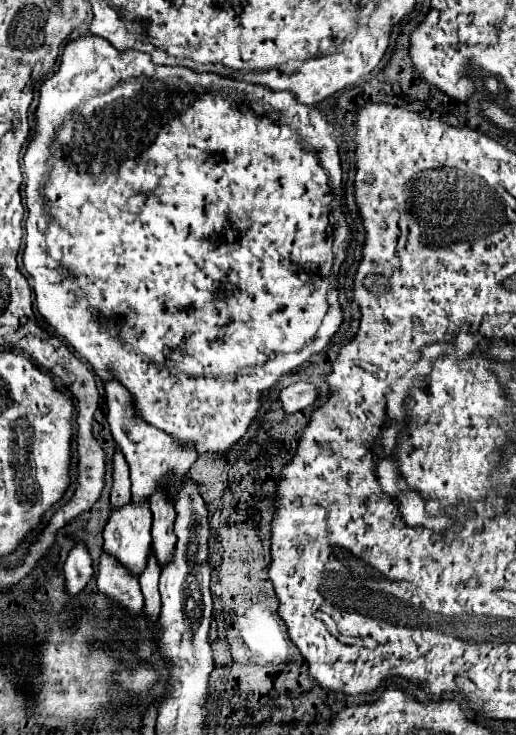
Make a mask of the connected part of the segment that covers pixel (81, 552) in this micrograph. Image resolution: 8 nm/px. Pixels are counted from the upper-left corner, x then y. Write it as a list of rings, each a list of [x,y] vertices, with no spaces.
[[[77,544],[71,550],[63,572],[65,572],[65,592],[69,596],[77,596],[93,576],[91,558],[89,558],[89,554],[87,554],[83,544]]]

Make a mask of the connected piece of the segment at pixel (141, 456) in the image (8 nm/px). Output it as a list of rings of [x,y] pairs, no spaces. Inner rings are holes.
[[[111,380],[105,384],[105,396],[107,396],[107,418],[111,424],[111,434],[117,444],[117,448],[123,452],[129,470],[131,470],[131,502],[143,504],[149,502],[151,494],[155,494],[159,488],[165,492],[165,498],[169,502],[175,500],[175,494],[179,490],[179,484],[185,476],[185,472],[191,468],[191,464],[197,460],[195,452],[183,452],[179,444],[171,444],[171,436],[165,436],[165,432],[159,432],[157,428],[151,428],[149,424],[143,424],[135,412],[133,402],[127,390]]]

